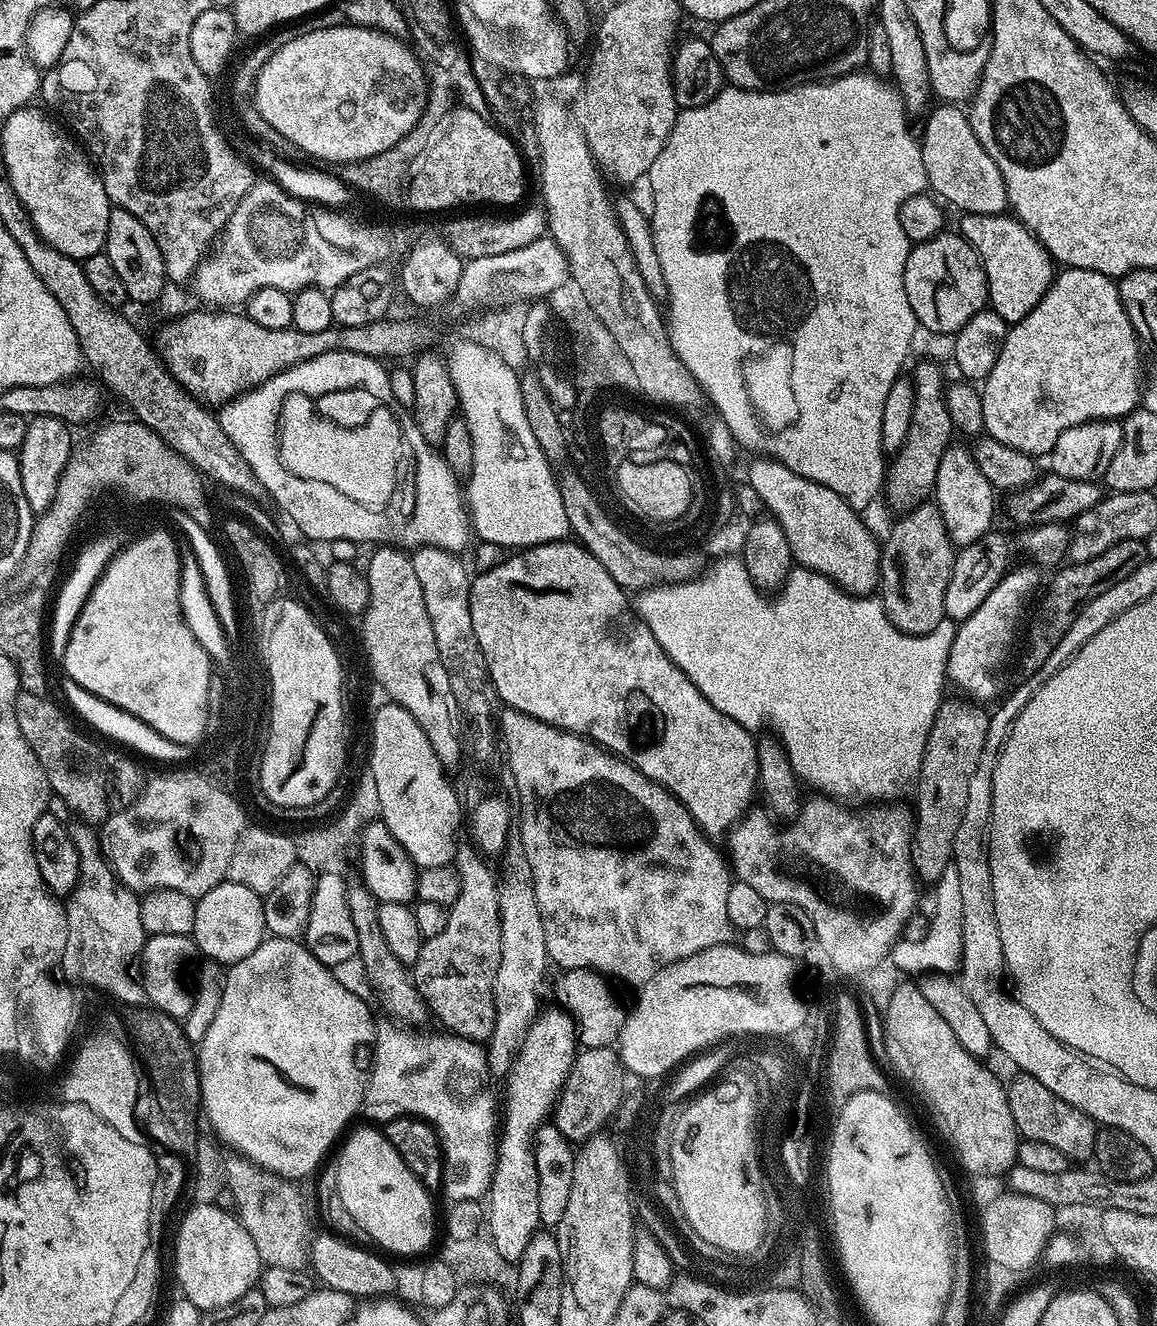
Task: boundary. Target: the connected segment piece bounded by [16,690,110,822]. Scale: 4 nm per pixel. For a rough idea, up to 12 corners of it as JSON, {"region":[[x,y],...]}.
{"region":[[16,695],[18,730],[81,821],[110,801],[102,756],[48,696]]}

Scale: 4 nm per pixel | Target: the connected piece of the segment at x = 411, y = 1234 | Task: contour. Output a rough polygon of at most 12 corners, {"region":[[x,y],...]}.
{"region":[[383,1131],[336,1160],[336,1196],[400,1256],[432,1240],[432,1200]]}

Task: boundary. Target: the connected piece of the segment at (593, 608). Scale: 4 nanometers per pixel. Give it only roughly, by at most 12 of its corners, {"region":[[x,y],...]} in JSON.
{"region":[[565,538],[471,581],[501,705],[727,837],[753,733]]}

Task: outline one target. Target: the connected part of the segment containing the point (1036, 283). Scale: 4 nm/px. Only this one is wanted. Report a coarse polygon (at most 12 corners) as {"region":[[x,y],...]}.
{"region":[[964,214],[988,304],[1008,325],[1038,306],[1054,261],[1012,214]]}

